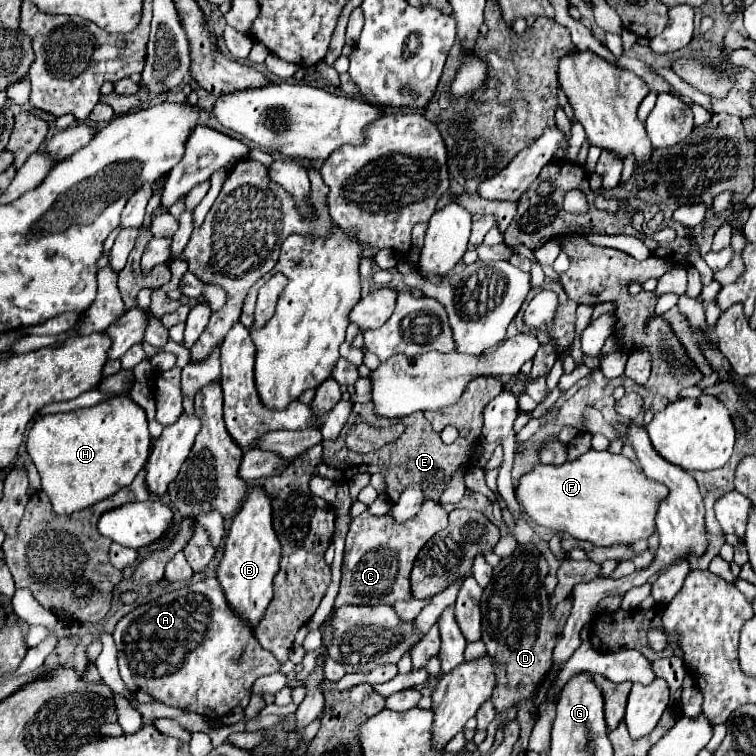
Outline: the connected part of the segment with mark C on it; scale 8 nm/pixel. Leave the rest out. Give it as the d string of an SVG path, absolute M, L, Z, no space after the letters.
M426 500L422 504L422 510L410 518L404 524L394 524L390 516L374 516L370 512L362 512L356 516L350 524L350 532L346 536L346 550L344 550L344 562L342 562L342 582L340 592L336 596L336 608L346 604L394 604L398 600L412 600L410 592L410 572L414 566L414 560L420 552L420 548L442 528L448 524L448 512L432 500Z

